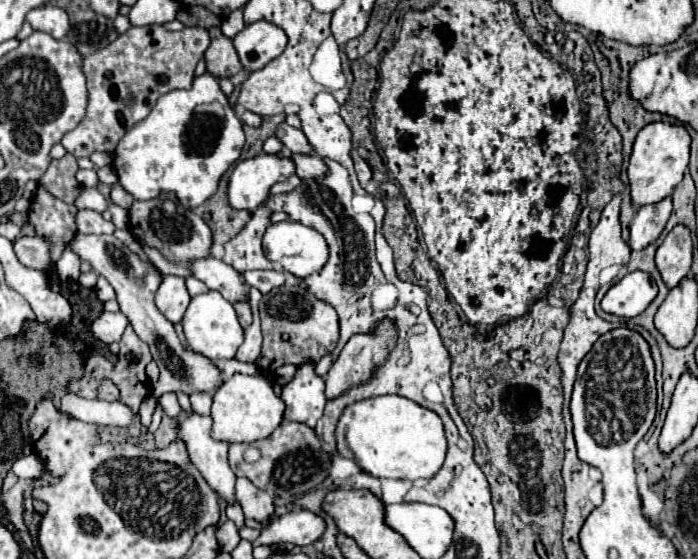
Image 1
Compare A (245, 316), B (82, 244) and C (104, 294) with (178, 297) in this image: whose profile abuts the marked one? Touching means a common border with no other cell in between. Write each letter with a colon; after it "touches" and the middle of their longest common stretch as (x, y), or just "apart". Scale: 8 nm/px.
A: apart
B: touches (157, 307)
C: apart

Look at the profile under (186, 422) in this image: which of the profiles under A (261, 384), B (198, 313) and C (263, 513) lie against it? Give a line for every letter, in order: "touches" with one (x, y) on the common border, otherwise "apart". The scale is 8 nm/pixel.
A: touches (211, 433)
B: apart
C: touches (234, 491)

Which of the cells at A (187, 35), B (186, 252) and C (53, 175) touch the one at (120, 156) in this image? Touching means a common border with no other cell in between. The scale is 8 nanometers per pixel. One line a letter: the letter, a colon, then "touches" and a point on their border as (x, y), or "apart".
A: touches (151, 110)
B: touches (182, 204)
C: apart

